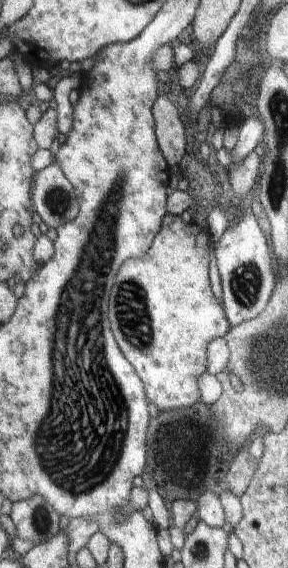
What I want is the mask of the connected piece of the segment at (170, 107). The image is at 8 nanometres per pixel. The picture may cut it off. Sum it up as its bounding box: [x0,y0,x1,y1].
[151,96,184,167]

